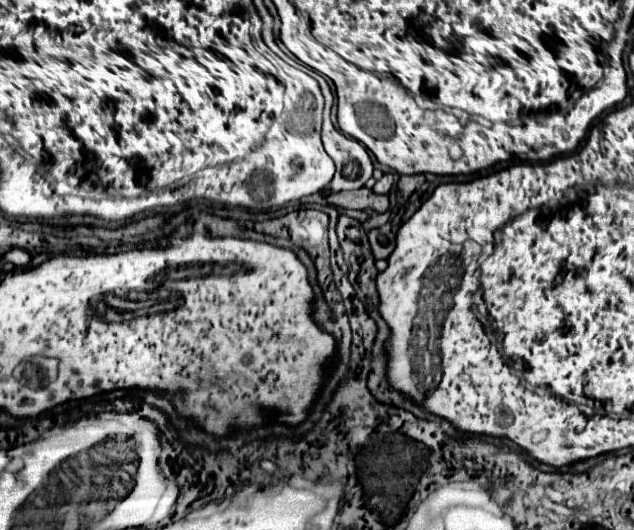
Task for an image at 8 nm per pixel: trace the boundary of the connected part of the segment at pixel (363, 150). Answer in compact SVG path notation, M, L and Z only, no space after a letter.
M311 69L309 73L311 77L317 79L317 83L321 85L321 91L323 91L323 97L325 97L325 121L323 121L323 145L325 145L325 151L333 157L335 161L335 167L337 167L337 173L331 181L331 191L351 191L351 189L361 189L367 179L373 175L373 161L371 161L371 153L367 153L367 147L361 145L357 139L345 135L339 131L337 123L335 123L335 117L333 117L333 107L335 107L335 95L331 93L331 87L327 85L327 81Z

